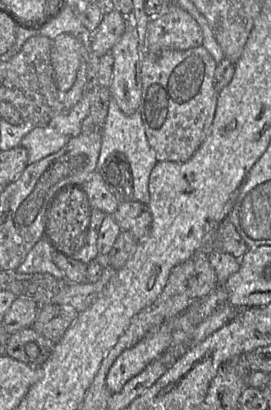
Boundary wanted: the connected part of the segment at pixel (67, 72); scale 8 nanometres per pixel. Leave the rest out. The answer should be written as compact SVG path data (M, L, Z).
M60 34L52 41L50 57L57 89L64 94L75 83L83 57L83 40Z

